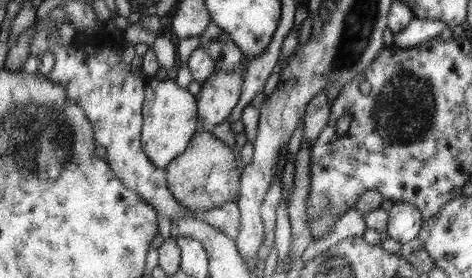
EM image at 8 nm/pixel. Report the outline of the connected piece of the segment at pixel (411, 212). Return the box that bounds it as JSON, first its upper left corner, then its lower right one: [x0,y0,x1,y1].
[384,202,423,244]

